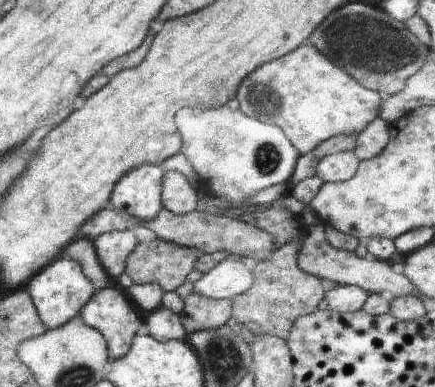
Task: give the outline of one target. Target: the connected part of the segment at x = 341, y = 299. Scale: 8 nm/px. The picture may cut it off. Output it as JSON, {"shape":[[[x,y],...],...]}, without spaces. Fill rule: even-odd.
{"shape":[[[338,283],[326,289],[324,299],[329,310],[346,314],[361,310],[368,296],[369,294],[358,286]]]}

